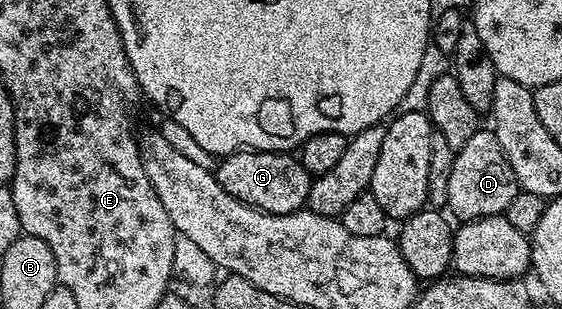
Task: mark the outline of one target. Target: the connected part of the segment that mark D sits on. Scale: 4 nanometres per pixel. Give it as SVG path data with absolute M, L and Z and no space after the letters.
M481 129L477 133L473 133L473 138L460 151L455 152L453 170L449 173L447 207L452 216L454 216L453 214L456 215L456 220L466 221L468 219L484 219L490 215L502 215L506 212L509 201L513 201L513 197L517 197L519 191L520 188L514 176L513 168L506 160L505 153L502 152L501 144L493 130Z

